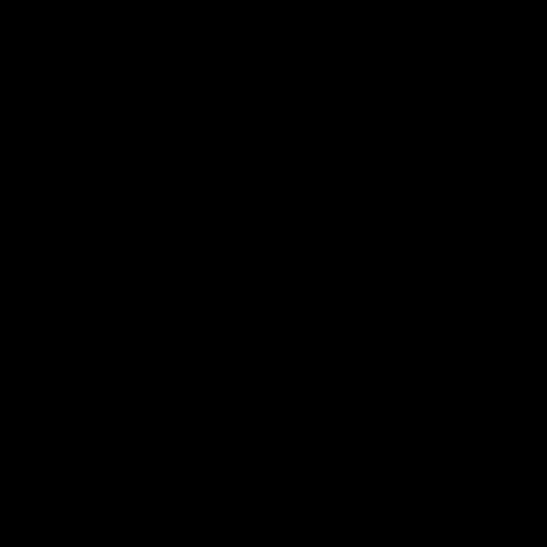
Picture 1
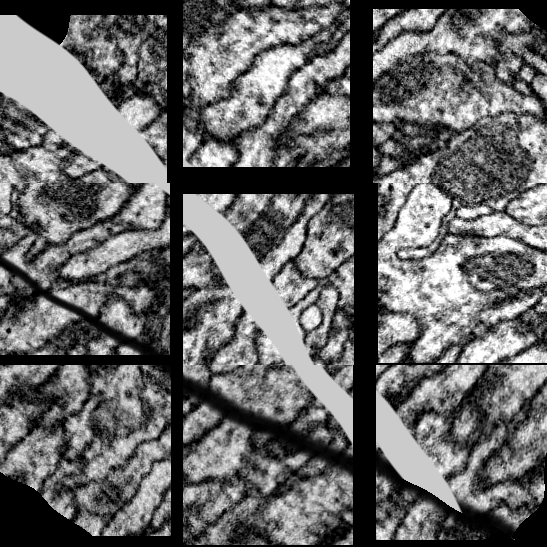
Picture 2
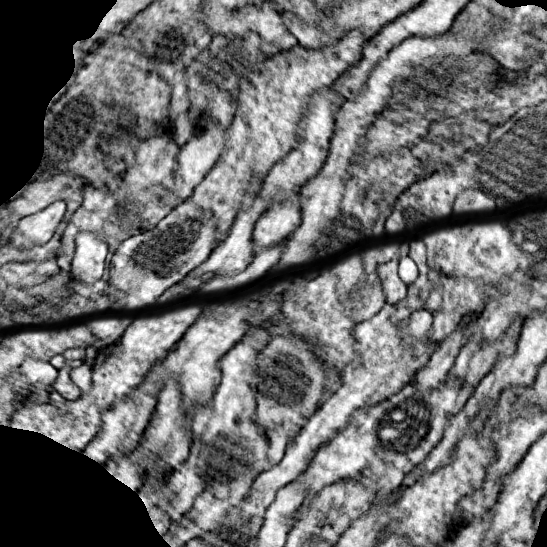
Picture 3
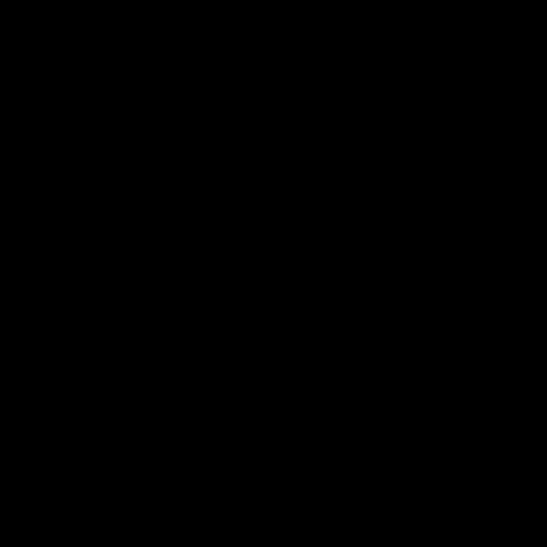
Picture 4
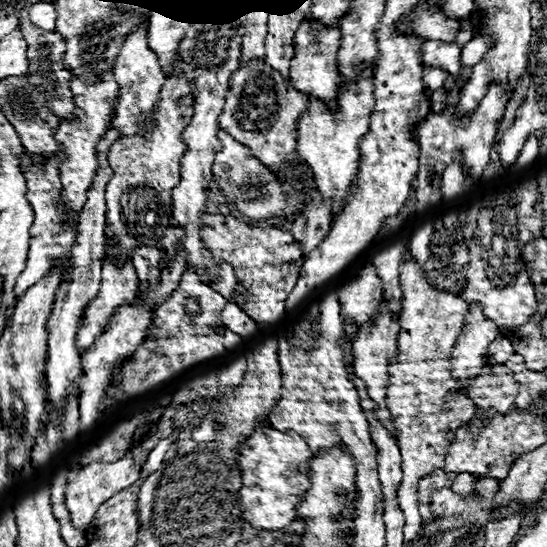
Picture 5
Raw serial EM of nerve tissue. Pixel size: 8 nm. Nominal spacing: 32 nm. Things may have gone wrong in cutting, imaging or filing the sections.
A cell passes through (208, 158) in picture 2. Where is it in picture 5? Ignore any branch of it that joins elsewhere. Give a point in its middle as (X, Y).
(359, 300)

